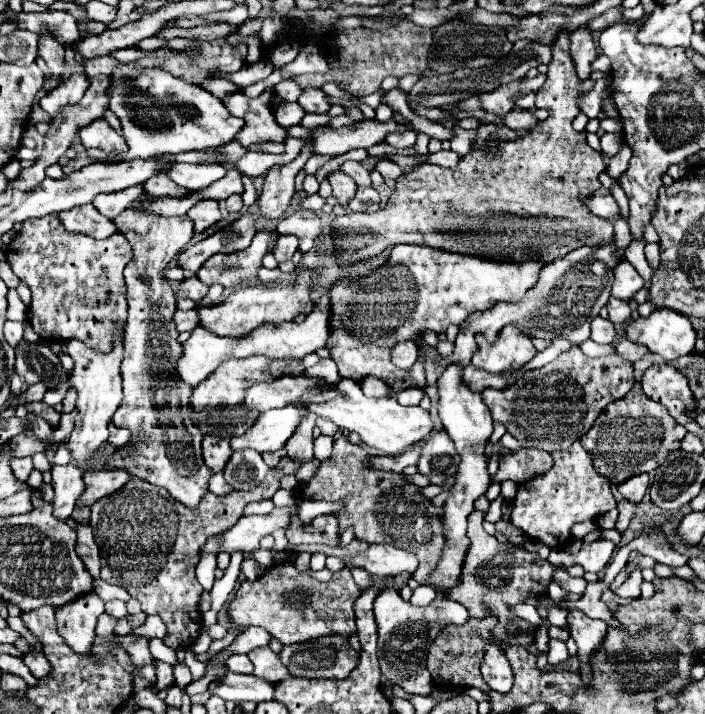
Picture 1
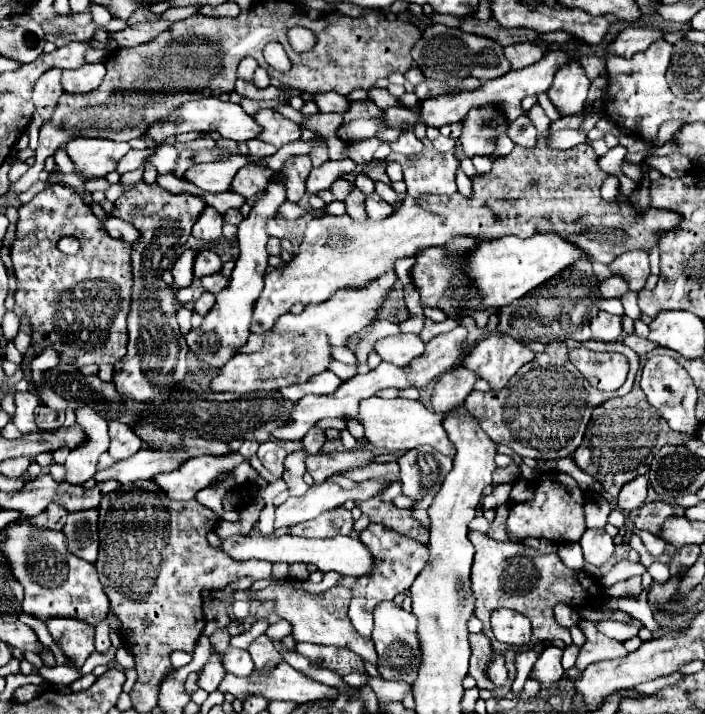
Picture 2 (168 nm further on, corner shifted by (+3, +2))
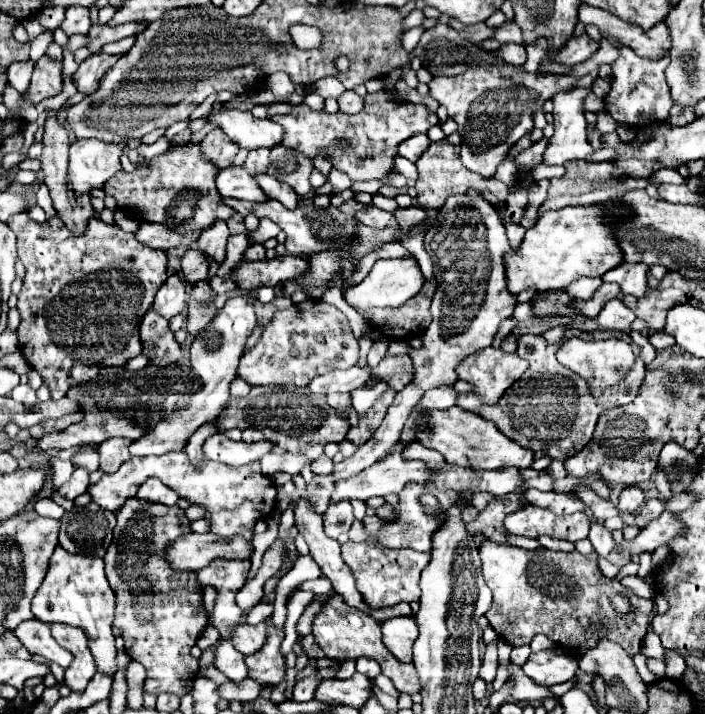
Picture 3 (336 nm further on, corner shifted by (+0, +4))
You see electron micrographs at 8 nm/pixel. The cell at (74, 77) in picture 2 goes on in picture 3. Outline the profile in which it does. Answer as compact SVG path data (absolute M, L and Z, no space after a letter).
M93 54L87 60L83 60L73 74L73 84L81 94L91 94L97 92L99 80L105 76L105 72L119 60L119 56L109 56L109 54Z

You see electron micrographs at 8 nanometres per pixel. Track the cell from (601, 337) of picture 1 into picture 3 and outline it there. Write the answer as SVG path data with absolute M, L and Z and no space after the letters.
M611 300L603 306L595 322L601 330L631 330L631 322L635 320L635 314L631 308L627 308L621 300Z

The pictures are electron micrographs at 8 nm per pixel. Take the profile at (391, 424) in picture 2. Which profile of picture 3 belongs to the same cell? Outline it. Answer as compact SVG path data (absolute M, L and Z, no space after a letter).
M451 406L447 410L435 410L435 412L423 412L423 416L417 416L413 426L413 436L419 444L425 448L433 448L445 456L449 464L457 464L463 468L489 468L495 470L499 466L517 466L517 468L529 468L533 462L533 452L527 448L521 448L507 436L503 436L495 424L489 420L483 420L481 416L475 416L475 412L461 410L459 406Z

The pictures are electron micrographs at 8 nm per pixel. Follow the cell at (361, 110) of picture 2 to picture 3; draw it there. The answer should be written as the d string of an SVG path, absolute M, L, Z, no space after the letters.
M375 92L365 96L365 106L359 114L327 114L313 112L305 104L299 104L299 116L271 116L283 126L285 134L281 144L287 148L297 148L309 158L315 154L329 156L331 164L345 172L351 180L379 180L393 168L393 156L397 156L397 146L411 138L413 134L427 132L437 124L437 116L421 104L397 104L389 100L385 92Z

